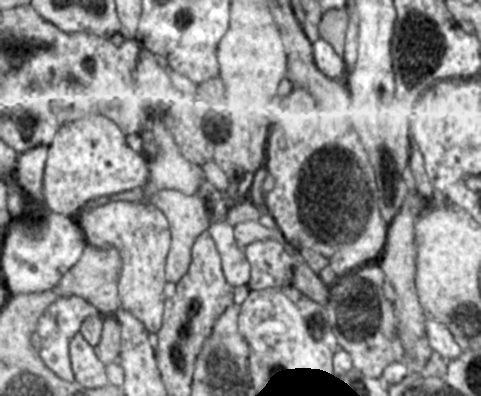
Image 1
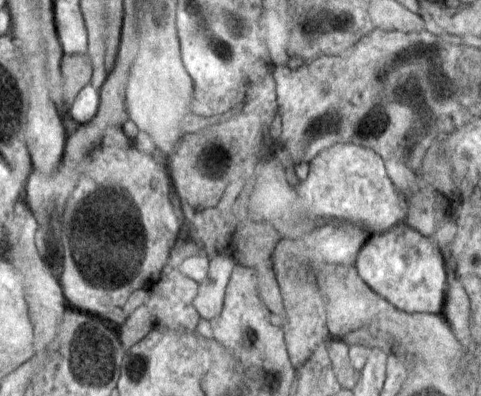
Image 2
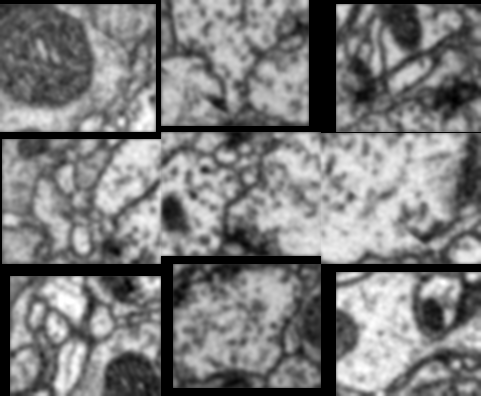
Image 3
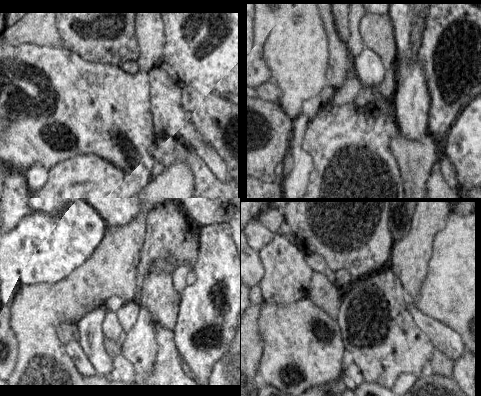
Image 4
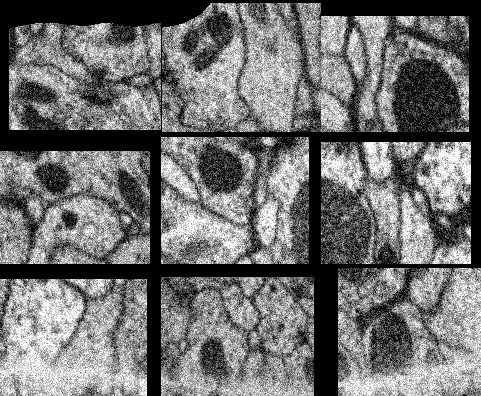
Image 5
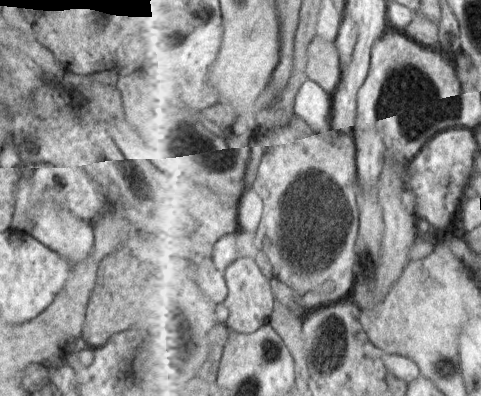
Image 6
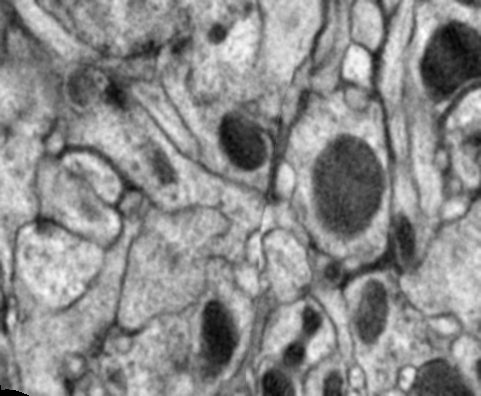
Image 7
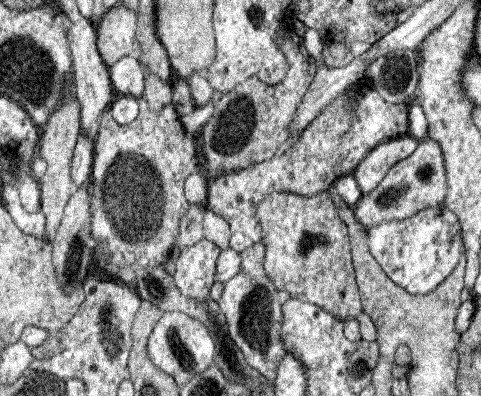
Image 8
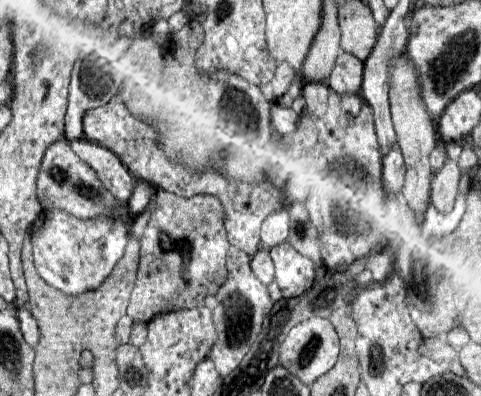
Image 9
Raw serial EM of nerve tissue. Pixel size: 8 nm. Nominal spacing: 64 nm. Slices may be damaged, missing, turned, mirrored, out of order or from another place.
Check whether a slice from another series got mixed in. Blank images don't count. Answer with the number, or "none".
3

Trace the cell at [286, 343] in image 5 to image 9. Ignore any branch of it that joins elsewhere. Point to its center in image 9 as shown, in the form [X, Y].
[294, 273]

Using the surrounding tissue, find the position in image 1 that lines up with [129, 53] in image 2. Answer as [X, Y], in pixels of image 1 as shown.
[279, 11]

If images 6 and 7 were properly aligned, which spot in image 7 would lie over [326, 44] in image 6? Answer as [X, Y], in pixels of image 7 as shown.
[369, 6]

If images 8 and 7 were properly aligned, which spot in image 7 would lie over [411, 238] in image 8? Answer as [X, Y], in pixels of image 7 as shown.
[67, 250]

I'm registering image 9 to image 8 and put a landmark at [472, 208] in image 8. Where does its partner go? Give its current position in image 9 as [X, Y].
[15, 212]

